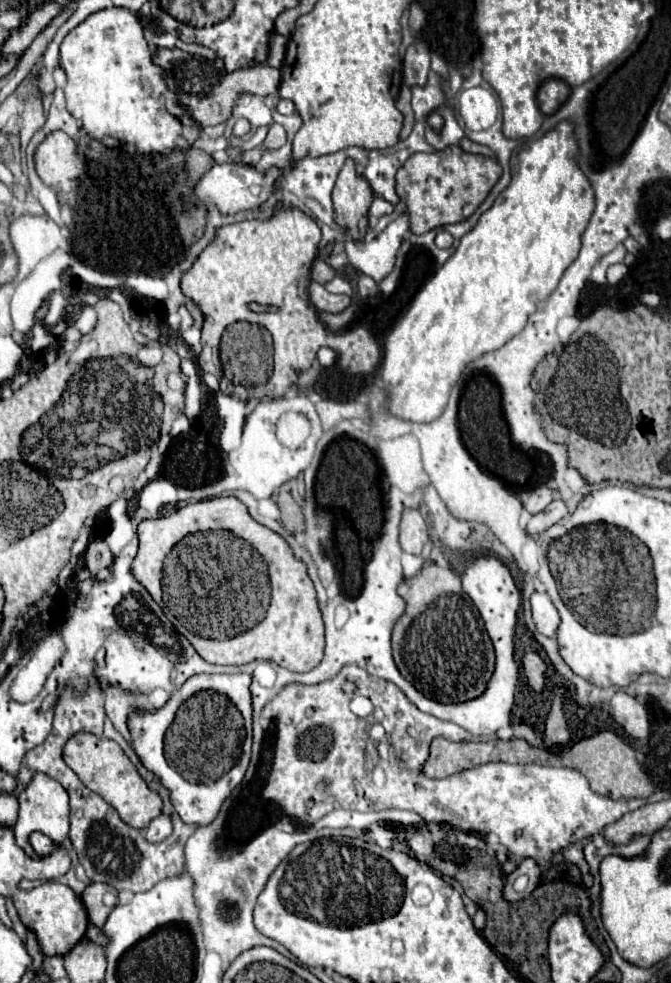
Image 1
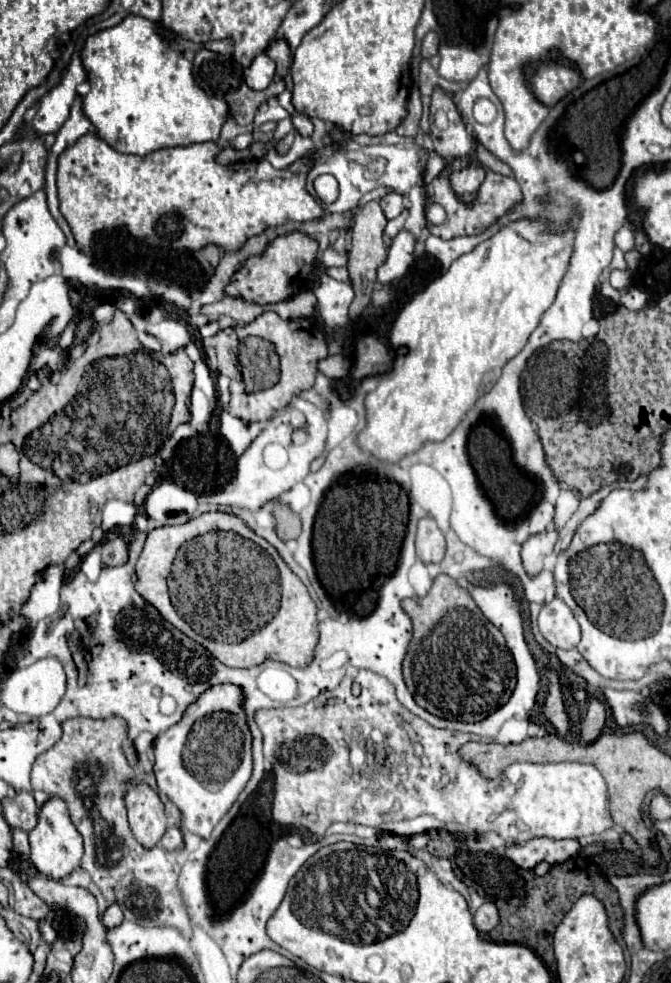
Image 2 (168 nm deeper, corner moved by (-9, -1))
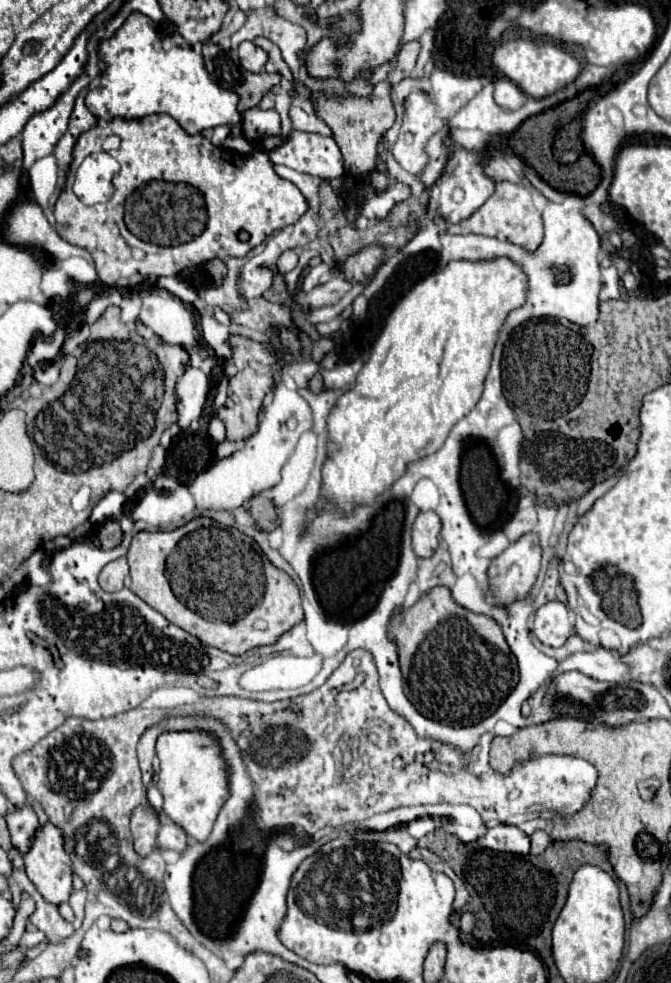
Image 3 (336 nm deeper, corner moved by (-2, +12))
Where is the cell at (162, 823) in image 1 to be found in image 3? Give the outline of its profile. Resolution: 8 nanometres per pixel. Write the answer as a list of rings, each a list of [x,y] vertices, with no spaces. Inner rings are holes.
[[[172,821],[162,823],[160,831],[158,831],[158,845],[162,849],[174,849],[174,851],[182,851],[186,849],[186,833],[180,825],[174,825]]]

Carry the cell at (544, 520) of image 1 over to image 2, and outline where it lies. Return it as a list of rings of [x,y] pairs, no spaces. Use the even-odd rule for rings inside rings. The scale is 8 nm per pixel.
[[[549,528],[543,534],[527,538],[527,542],[521,546],[521,562],[527,576],[537,576],[545,568],[545,558],[553,552],[555,542],[557,542],[555,528]]]

